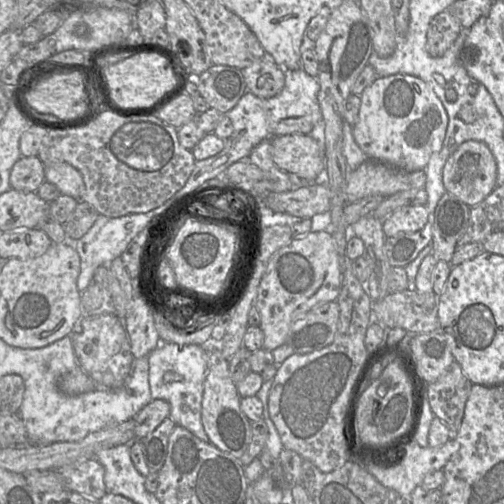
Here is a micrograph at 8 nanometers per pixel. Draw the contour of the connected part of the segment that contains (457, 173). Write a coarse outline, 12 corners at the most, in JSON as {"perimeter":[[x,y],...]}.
{"perimeter":[[468,140],[447,159],[448,193],[474,207],[497,186],[496,160]]}

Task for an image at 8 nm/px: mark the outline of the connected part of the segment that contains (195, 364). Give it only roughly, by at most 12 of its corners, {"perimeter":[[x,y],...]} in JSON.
{"perimeter":[[161,343],[148,356],[151,398],[204,442],[208,351]]}

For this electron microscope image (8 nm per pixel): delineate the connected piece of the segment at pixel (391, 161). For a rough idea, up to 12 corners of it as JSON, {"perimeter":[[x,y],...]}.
{"perimeter":[[377,77],[352,135],[368,159],[424,170],[447,112],[418,77]]}

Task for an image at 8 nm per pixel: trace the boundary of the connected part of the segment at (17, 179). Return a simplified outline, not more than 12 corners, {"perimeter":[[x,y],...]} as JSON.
{"perimeter":[[22,156],[13,165],[13,189],[36,192],[45,180],[38,156]]}

